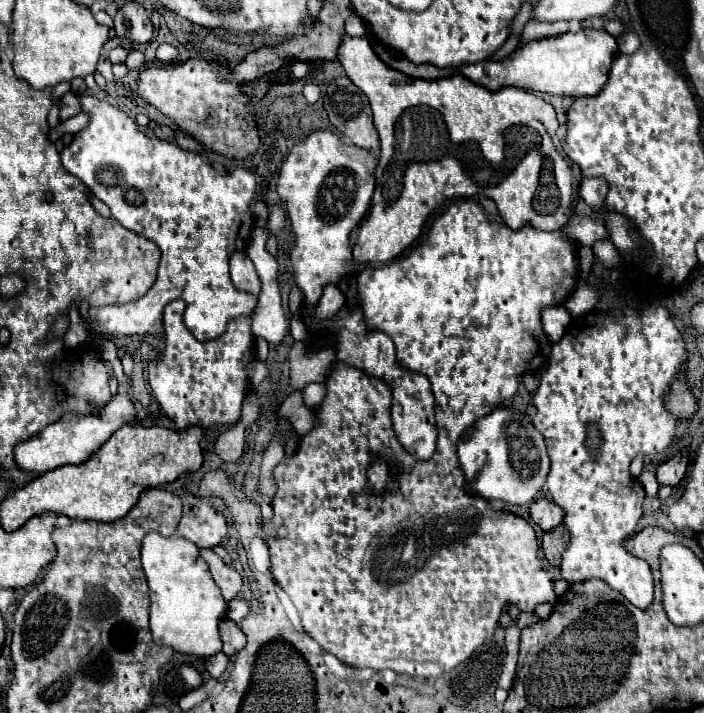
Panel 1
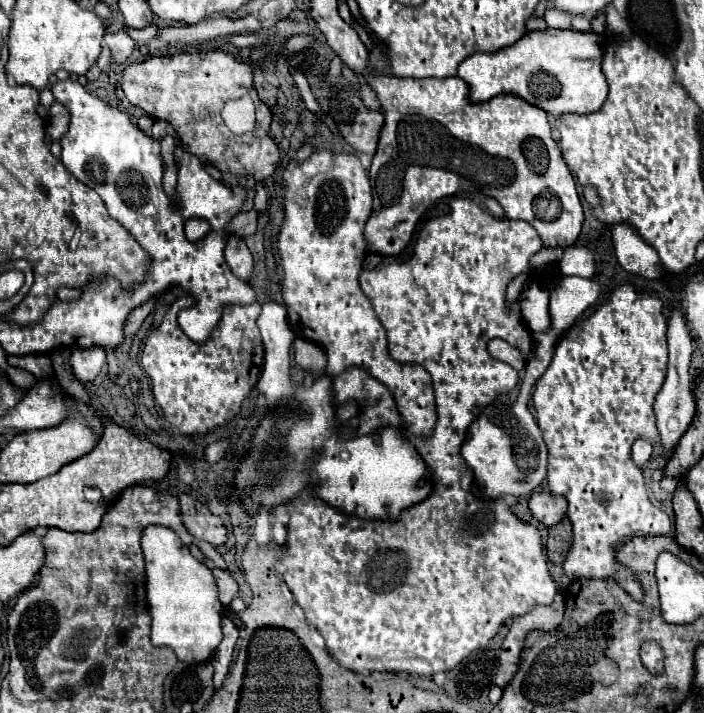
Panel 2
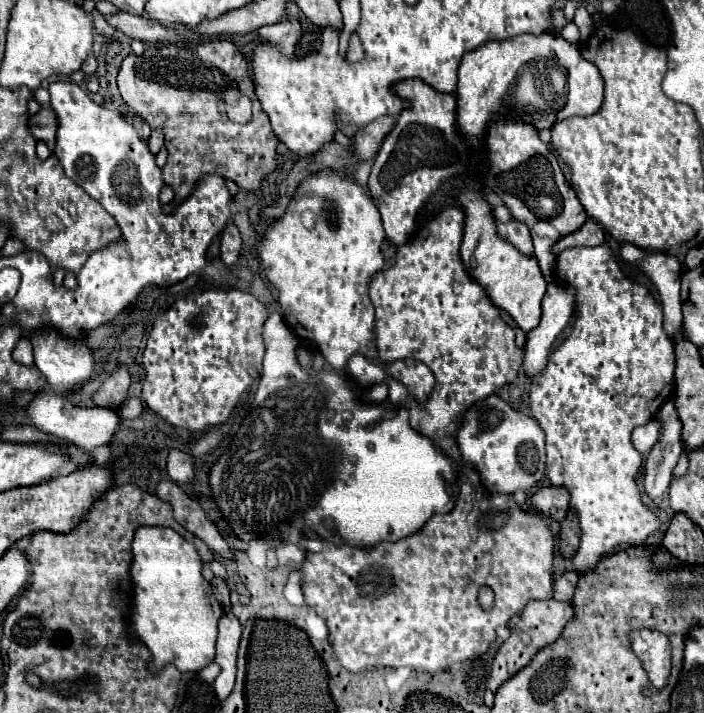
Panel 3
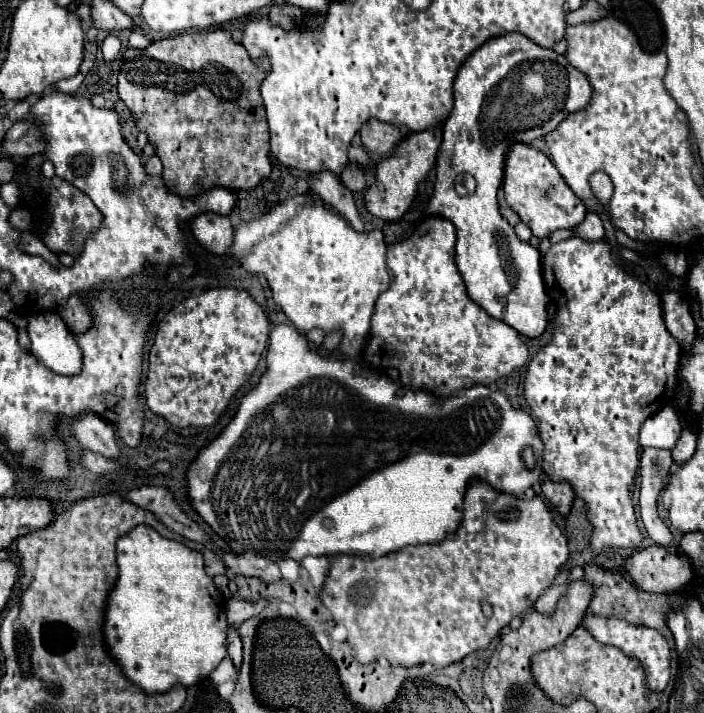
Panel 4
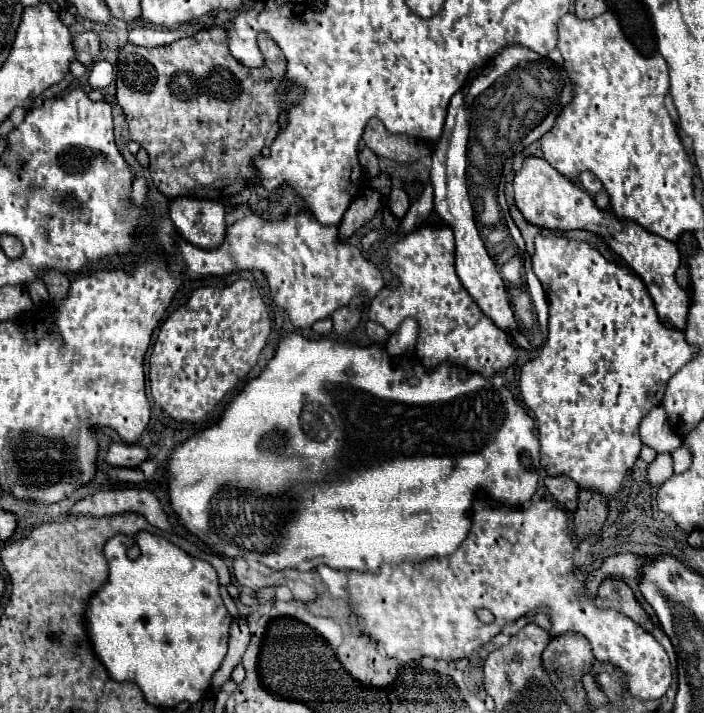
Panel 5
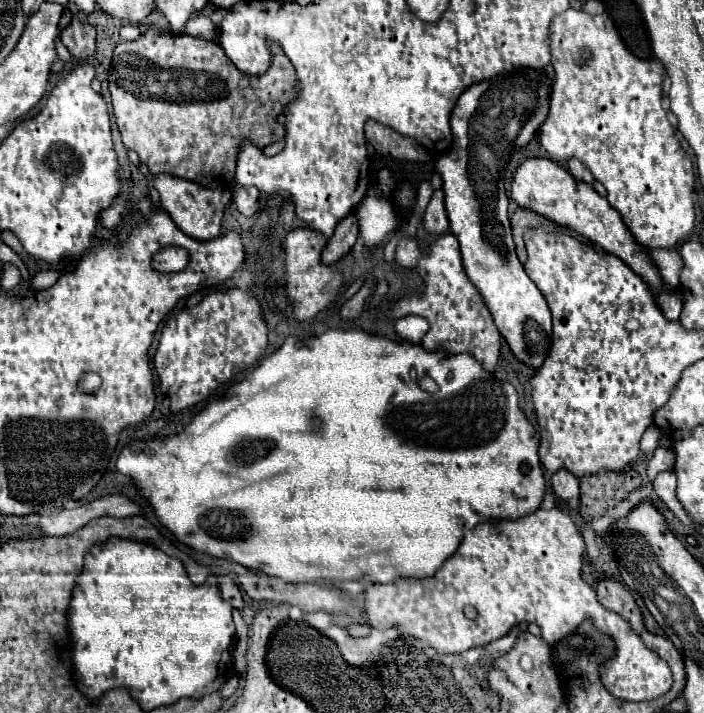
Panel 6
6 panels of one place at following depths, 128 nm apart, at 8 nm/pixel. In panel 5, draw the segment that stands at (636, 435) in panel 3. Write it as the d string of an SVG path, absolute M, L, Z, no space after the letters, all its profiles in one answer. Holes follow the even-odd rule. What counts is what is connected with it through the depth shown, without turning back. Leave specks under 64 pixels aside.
M660 406L652 408L652 412L642 420L640 436L642 442L654 448L656 452L674 452L682 444L682 438L676 436L676 432L670 428L664 416L664 408Z

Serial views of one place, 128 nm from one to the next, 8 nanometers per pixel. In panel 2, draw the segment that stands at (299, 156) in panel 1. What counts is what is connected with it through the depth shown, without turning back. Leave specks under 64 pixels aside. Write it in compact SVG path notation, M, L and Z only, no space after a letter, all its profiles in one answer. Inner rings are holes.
M328 150L316 152L306 162L290 162L284 172L286 182L286 198L284 210L286 218L278 232L278 254L280 266L284 268L282 276L282 298L288 310L288 324L298 338L318 342L326 356L328 366L326 374L336 378L348 366L360 366L378 378L382 384L390 388L396 398L398 410L402 414L404 426L414 436L428 436L436 422L434 408L434 390L430 374L424 366L413 363L401 363L388 356L388 340L386 332L374 314L370 300L364 296L358 276L362 272L362 264L368 252L368 242L364 238L364 226L372 212L372 188L368 182L368 174L362 168L358 156L354 154L332 154Z

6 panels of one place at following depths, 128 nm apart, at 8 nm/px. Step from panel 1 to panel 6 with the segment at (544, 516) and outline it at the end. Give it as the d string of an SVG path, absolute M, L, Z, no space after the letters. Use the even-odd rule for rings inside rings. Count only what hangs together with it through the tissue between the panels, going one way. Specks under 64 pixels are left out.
M558 470L552 476L552 488L554 488L556 496L560 496L572 508L578 508L580 492L578 492L578 478L574 474L570 474L568 470Z

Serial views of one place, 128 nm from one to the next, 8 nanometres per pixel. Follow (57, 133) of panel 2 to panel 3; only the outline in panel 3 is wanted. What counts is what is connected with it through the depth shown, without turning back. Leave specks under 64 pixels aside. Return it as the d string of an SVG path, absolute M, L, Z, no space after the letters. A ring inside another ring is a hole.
M42 108L38 114L28 118L30 134L36 140L46 142L50 152L54 152L54 142L56 142L56 116L50 108Z

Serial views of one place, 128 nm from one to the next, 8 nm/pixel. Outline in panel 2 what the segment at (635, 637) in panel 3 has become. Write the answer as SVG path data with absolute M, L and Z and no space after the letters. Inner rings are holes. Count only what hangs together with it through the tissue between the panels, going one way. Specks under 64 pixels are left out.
M644 642L642 644L642 650L640 650L640 658L642 658L642 664L650 670L650 672L654 672L654 674L662 674L662 670L664 670L664 652L662 652L662 648L654 642Z

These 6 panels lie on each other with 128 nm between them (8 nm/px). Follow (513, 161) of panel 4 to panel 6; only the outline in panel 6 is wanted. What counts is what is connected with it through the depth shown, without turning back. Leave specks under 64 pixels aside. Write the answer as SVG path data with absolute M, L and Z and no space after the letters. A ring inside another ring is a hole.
M528 158L518 166L518 170L514 174L512 200L518 206L528 208L528 210L556 222L558 226L570 228L570 230L586 236L590 242L594 242L602 250L622 258L636 274L640 274L650 284L650 288L656 294L656 300L658 300L658 306L660 306L662 314L668 320L678 320L678 316L682 312L678 292L666 292L662 288L660 274L656 272L656 266L652 264L652 260L648 256L648 250L640 248L640 244L636 244L636 240L632 240L632 236L628 236L628 228L624 228L624 222L620 220L620 214L590 184L574 180L574 176L562 164L556 164L554 160Z

